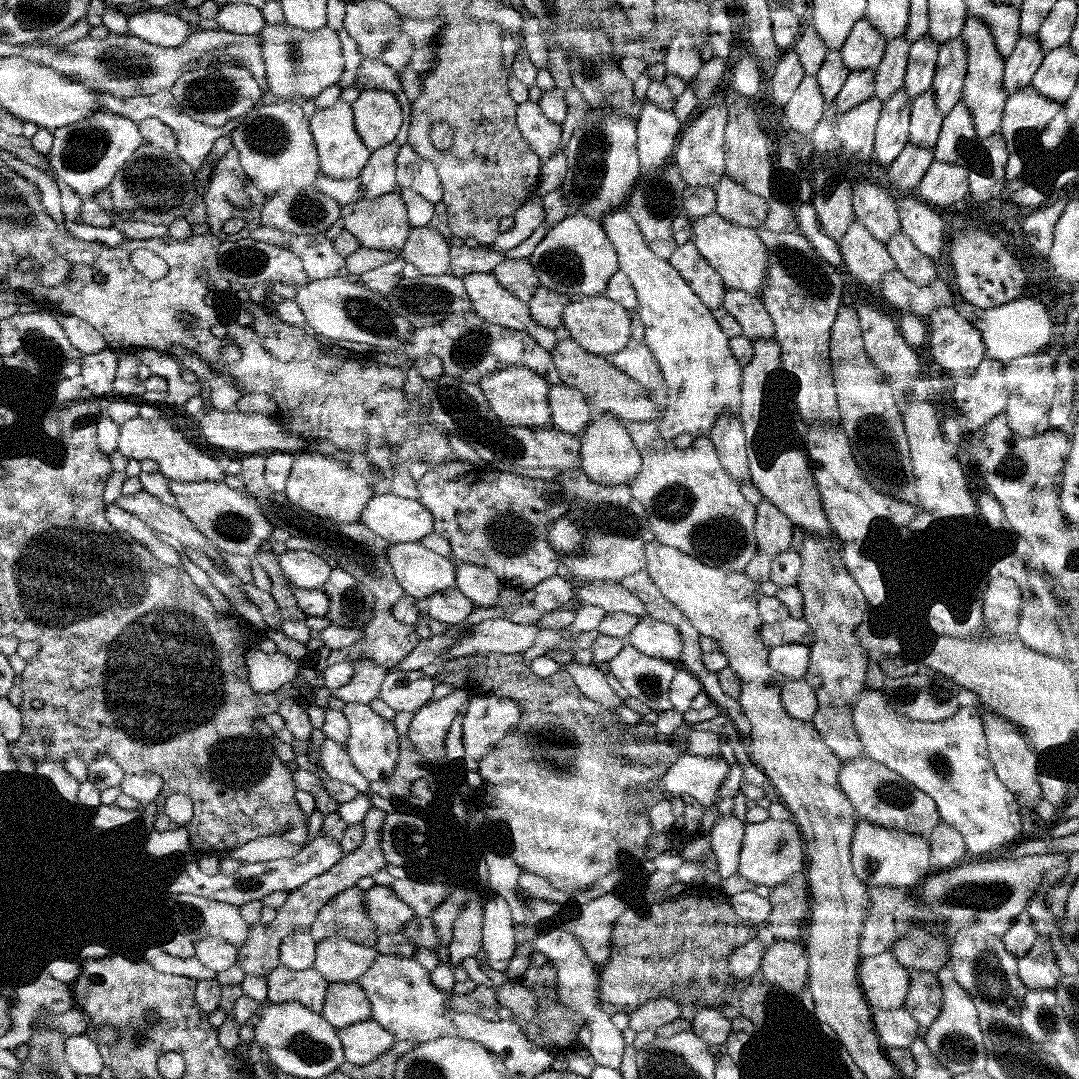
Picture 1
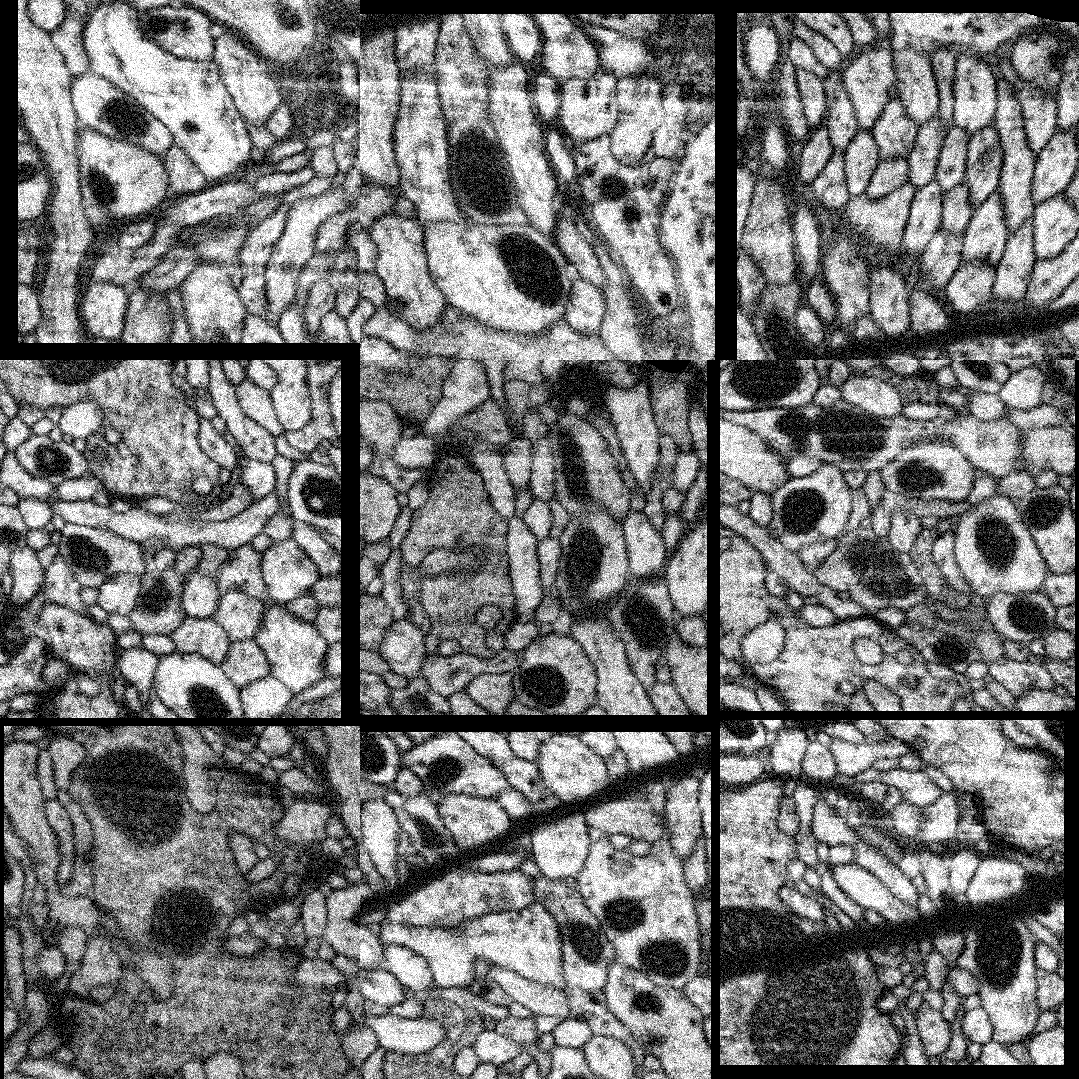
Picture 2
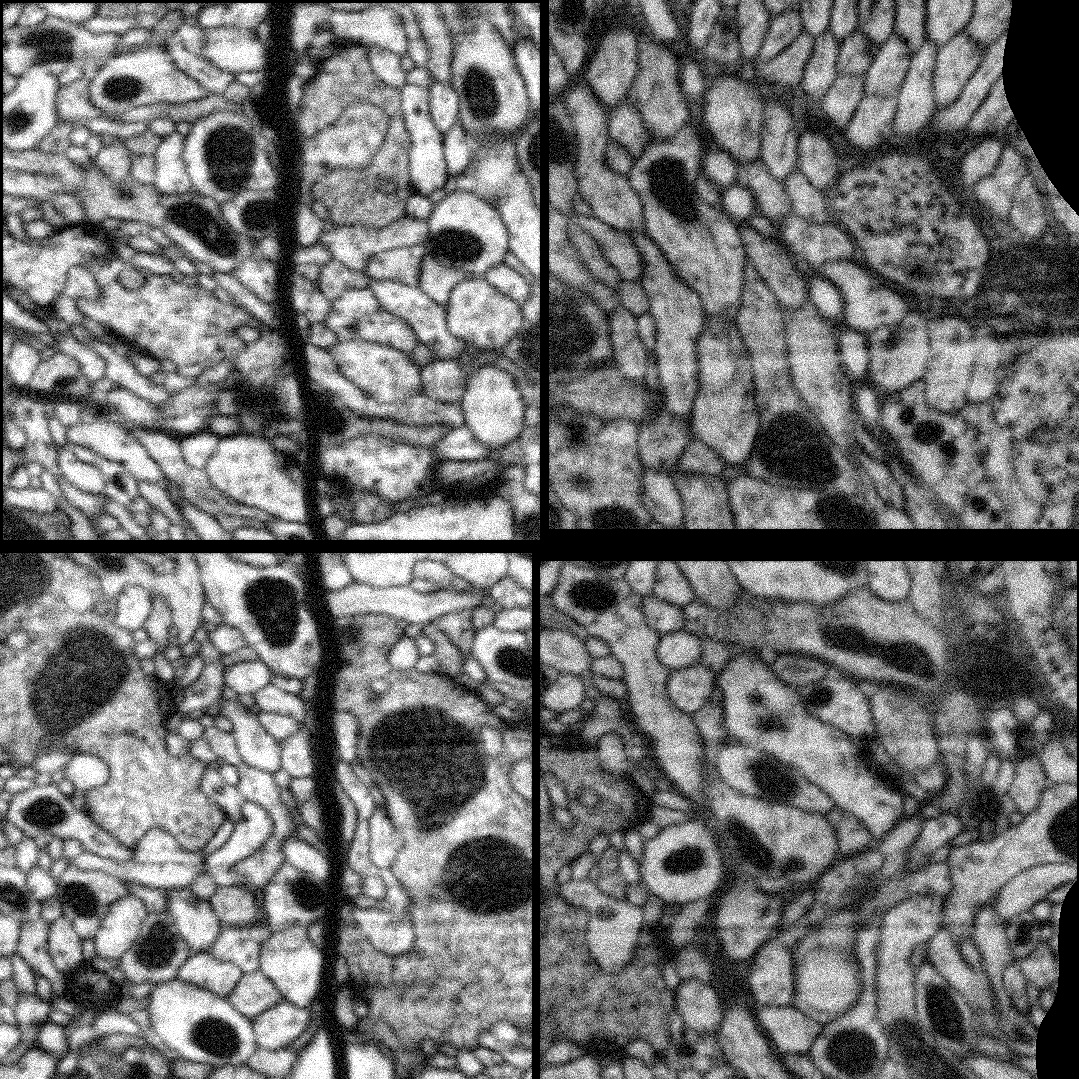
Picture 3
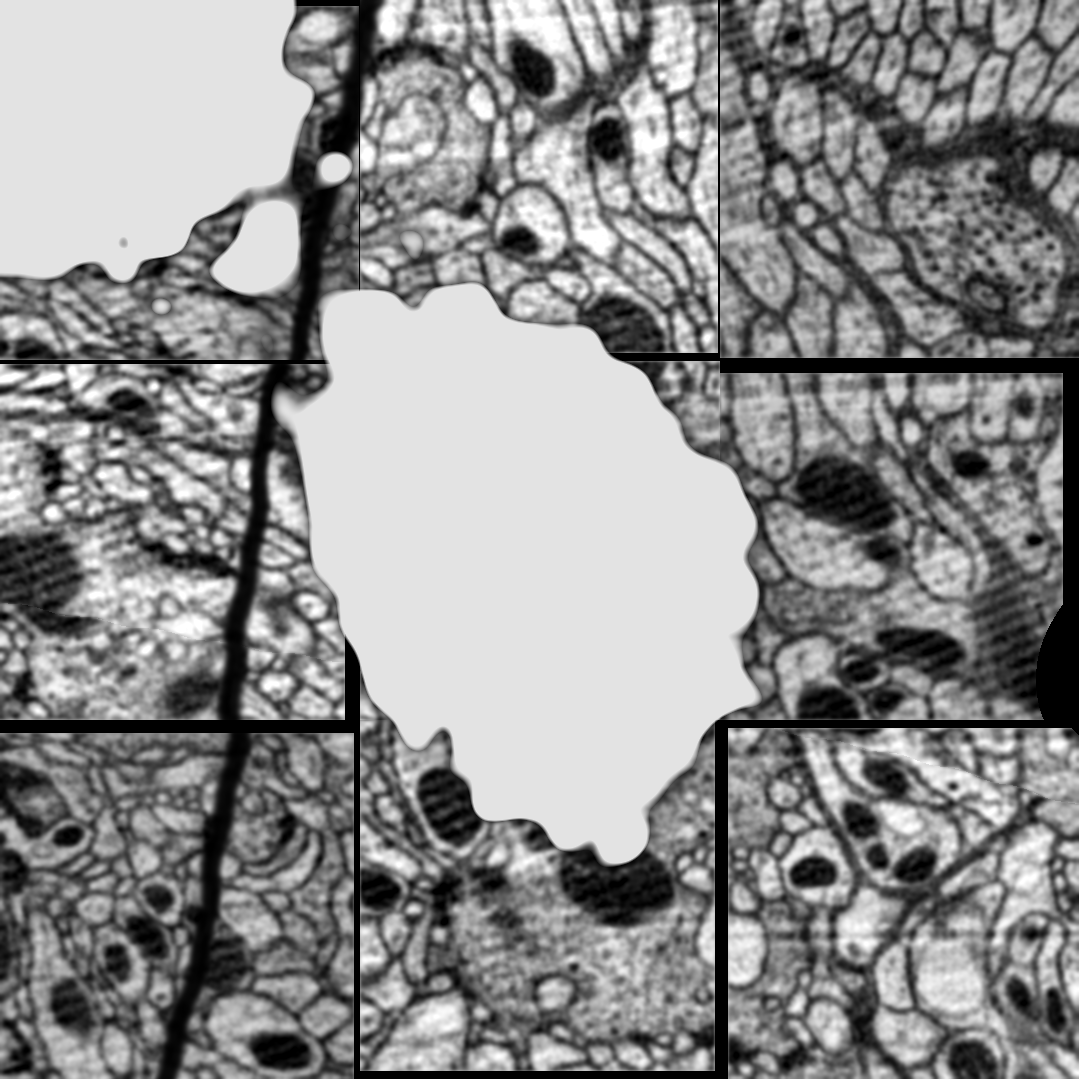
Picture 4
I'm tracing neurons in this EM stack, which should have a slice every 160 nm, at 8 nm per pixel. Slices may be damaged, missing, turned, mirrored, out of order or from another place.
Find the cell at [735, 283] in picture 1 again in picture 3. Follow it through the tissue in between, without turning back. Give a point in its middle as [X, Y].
[612, 199]

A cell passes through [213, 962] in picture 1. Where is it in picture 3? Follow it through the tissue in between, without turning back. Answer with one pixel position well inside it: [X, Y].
[123, 922]

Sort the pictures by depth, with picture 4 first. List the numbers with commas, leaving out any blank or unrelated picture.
4, 3, 2, 1

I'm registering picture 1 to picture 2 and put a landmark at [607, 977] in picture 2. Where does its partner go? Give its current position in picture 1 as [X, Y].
[657, 565]

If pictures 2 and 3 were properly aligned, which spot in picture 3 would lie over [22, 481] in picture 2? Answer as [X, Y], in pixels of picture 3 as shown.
[17, 838]

